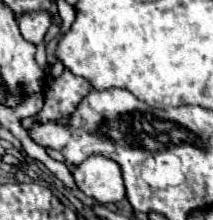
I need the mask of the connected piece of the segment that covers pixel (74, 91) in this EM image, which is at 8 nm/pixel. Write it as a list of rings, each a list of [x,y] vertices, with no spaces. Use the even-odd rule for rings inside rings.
[[[64,70],[58,78],[46,78],[44,84],[44,106],[34,116],[22,120],[22,126],[30,130],[36,122],[56,122],[62,126],[68,126],[70,112],[78,108],[78,100],[86,96],[86,92],[92,92],[92,86],[86,78],[74,76],[70,70]]]

